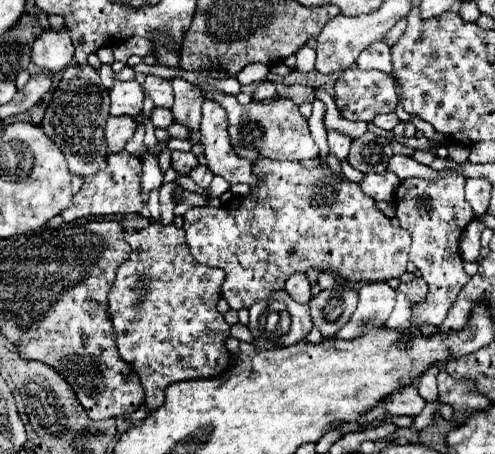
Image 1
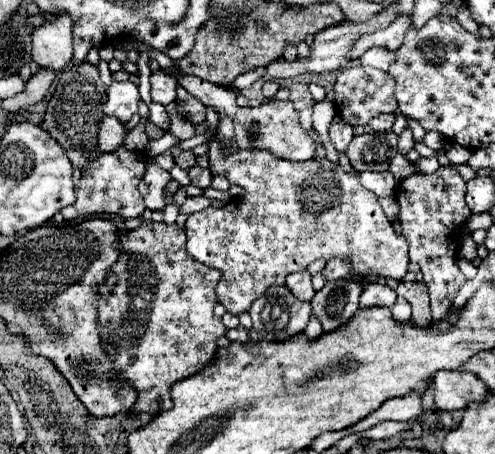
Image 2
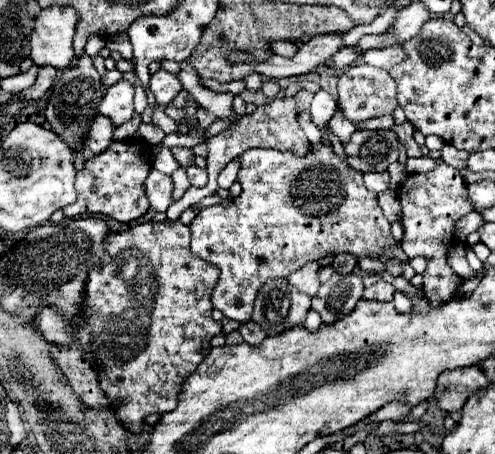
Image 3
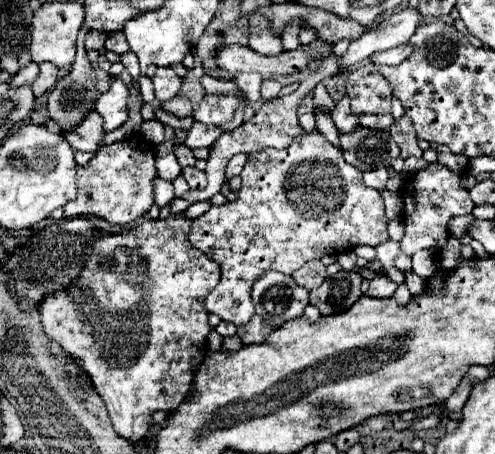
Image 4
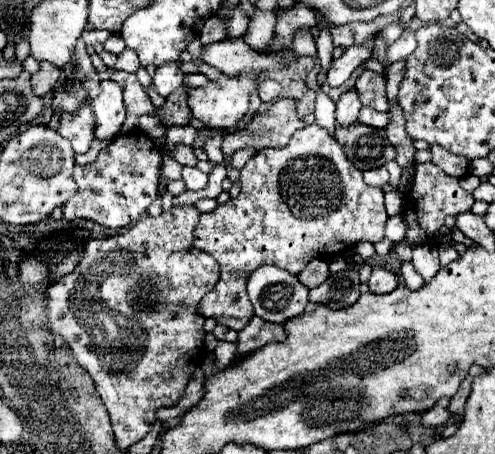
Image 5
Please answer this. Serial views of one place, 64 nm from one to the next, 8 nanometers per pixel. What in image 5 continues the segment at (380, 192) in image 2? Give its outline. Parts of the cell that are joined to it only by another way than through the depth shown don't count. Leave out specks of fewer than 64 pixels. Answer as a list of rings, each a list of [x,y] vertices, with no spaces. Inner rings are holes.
[[[384,166],[380,168],[370,168],[364,172],[364,182],[370,184],[370,186],[378,186],[382,188],[386,182],[388,182],[388,170]]]

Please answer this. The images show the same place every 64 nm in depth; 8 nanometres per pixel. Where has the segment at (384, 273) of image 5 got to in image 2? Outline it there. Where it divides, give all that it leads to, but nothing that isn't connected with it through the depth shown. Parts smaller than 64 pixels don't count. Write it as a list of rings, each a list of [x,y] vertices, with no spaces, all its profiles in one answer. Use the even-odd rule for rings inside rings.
[[[380,282],[368,284],[360,296],[360,308],[372,308],[372,306],[392,308],[394,302],[396,302],[396,292],[388,284]]]

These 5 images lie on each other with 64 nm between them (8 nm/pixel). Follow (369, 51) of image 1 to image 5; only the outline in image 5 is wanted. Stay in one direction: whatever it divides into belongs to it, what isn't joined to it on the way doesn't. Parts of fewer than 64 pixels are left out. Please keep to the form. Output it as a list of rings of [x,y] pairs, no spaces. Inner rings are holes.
[[[404,30],[404,36],[400,36],[400,40],[396,40],[396,44],[388,46],[386,60],[396,62],[396,60],[402,60],[402,58],[408,58],[412,50],[416,50],[414,30]]]

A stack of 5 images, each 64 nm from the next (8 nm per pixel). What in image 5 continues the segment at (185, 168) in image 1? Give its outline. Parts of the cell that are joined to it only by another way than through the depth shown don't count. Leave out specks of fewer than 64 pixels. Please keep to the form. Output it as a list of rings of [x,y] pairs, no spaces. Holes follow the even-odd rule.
[[[178,144],[176,148],[174,148],[174,152],[172,152],[172,156],[180,162],[180,164],[184,164],[184,166],[196,166],[196,156],[194,156],[194,152],[192,152],[192,148],[190,146],[182,146],[182,144]]]

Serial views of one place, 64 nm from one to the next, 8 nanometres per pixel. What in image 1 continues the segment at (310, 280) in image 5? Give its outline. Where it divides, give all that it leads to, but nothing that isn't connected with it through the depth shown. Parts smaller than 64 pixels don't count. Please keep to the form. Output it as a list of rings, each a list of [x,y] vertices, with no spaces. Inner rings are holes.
[[[292,274],[286,280],[286,292],[296,300],[296,302],[308,302],[310,300],[310,280],[304,274]]]

